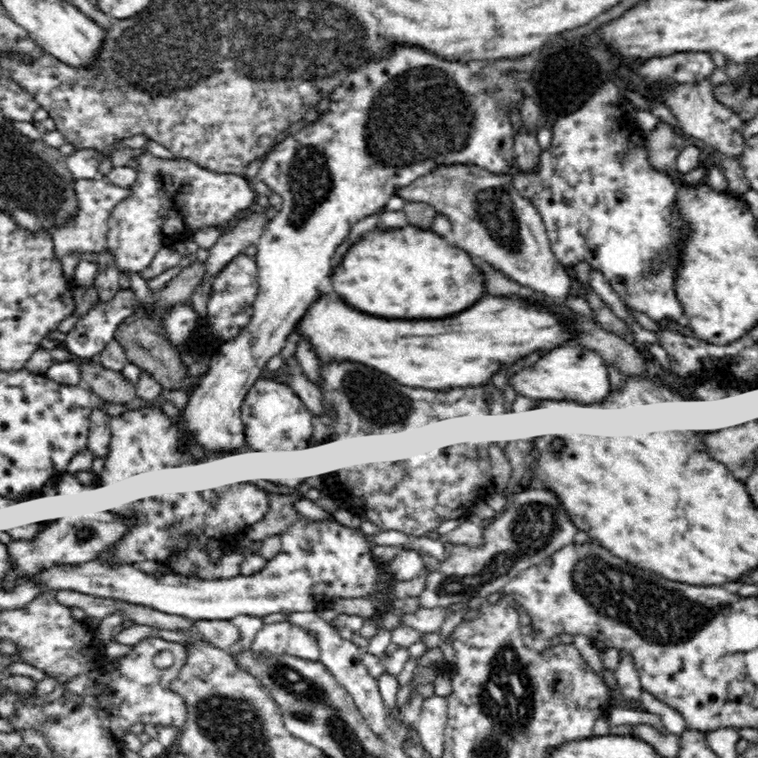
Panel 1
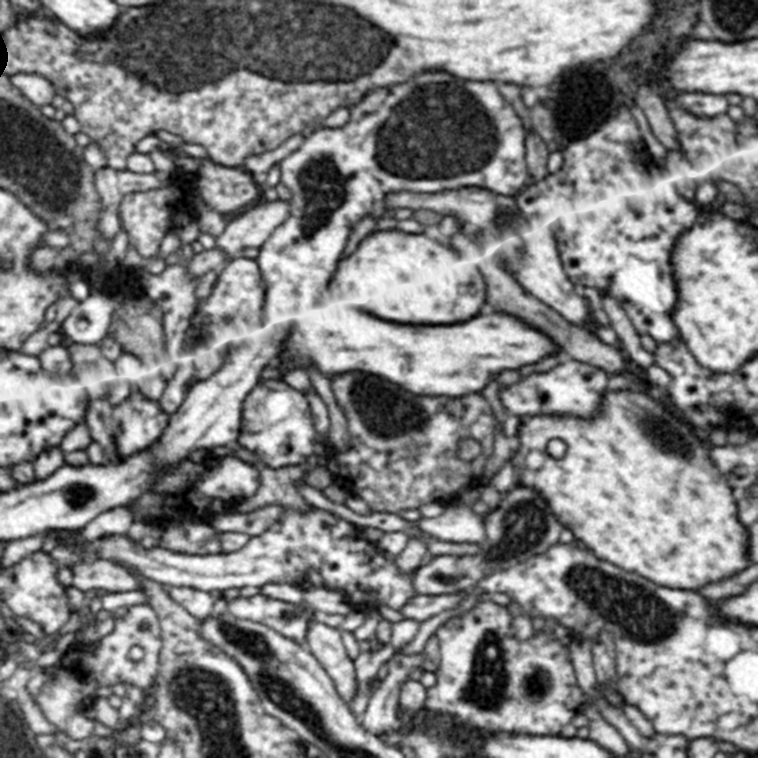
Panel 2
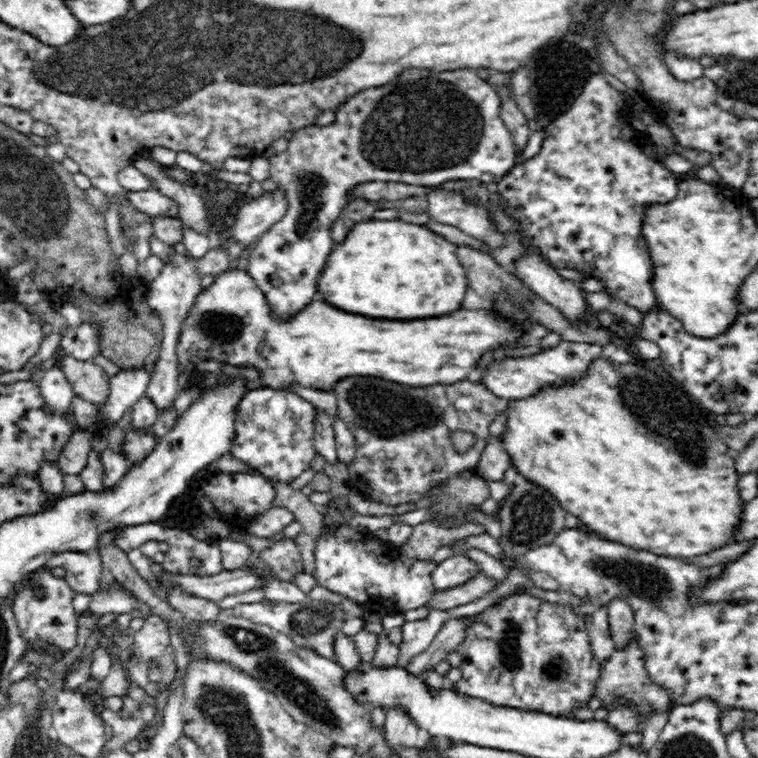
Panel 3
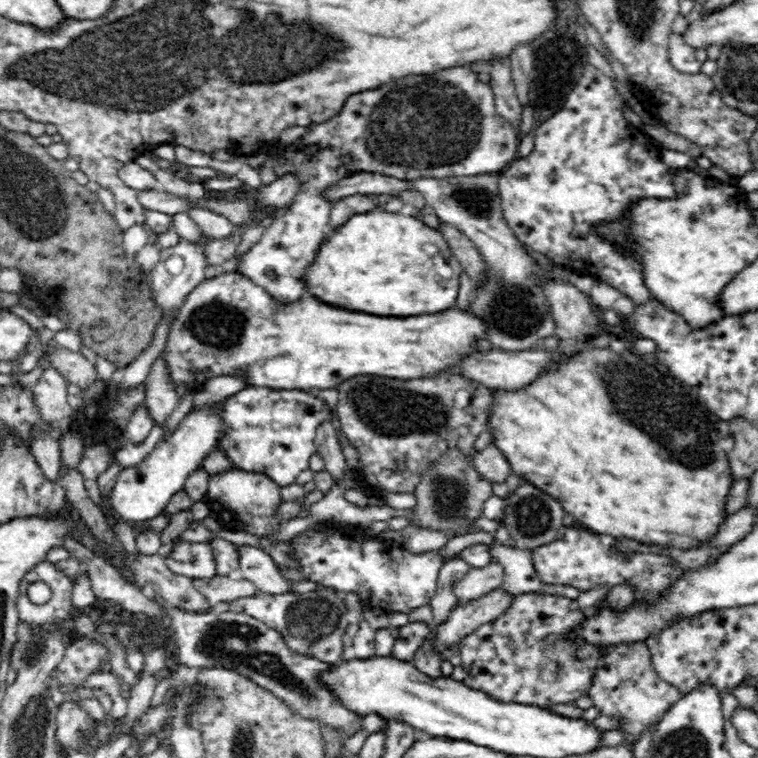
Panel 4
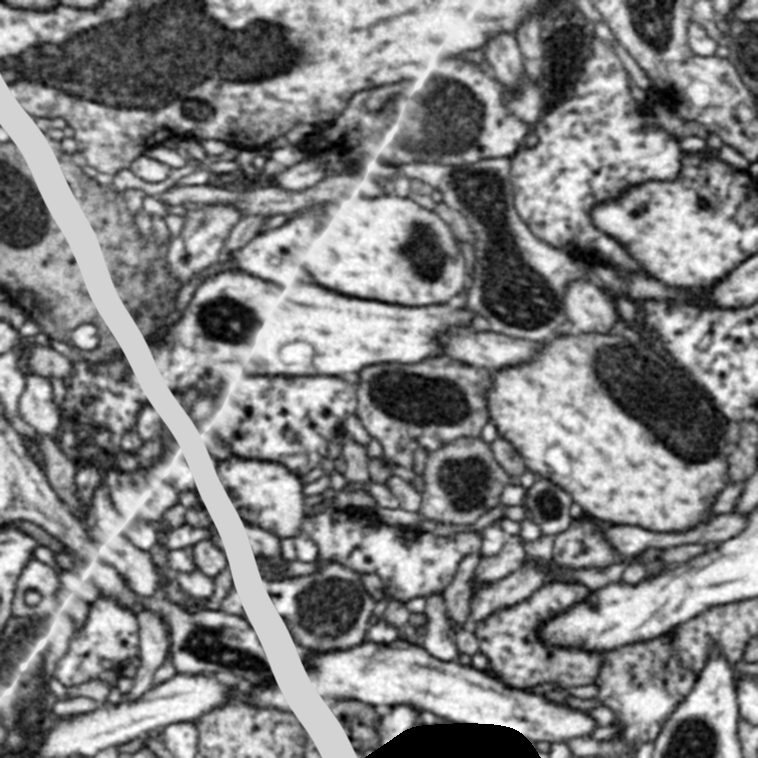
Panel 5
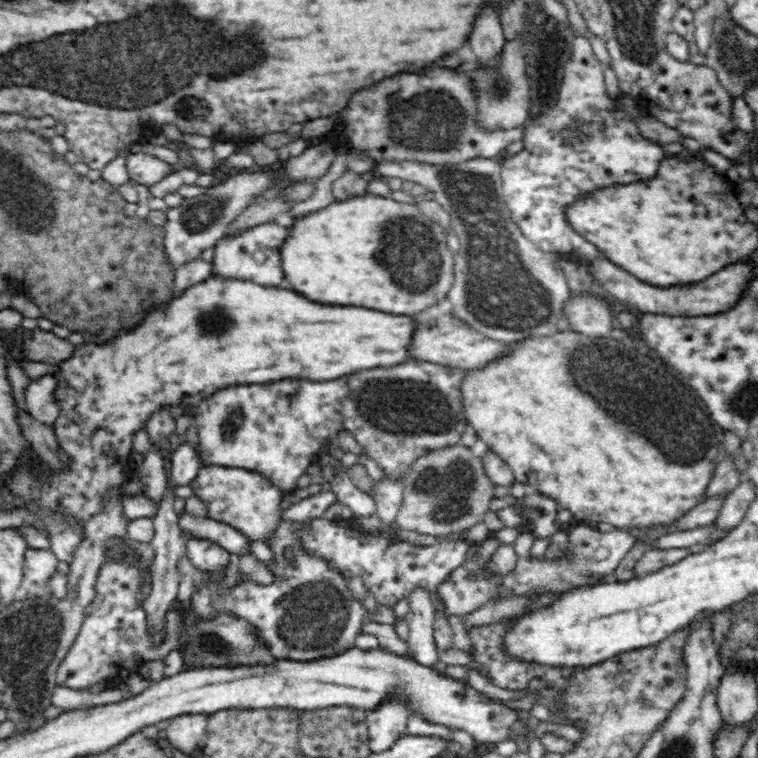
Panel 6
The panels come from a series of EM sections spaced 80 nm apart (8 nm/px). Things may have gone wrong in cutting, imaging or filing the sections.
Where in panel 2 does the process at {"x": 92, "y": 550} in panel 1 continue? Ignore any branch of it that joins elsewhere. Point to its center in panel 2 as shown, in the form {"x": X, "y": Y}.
{"x": 437, "y": 133}

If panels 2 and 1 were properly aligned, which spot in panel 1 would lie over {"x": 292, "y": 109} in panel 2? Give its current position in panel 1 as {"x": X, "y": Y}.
{"x": 273, "y": 106}

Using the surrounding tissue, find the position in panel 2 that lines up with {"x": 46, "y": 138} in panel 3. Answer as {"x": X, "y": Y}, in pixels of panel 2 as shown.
{"x": 63, "y": 113}

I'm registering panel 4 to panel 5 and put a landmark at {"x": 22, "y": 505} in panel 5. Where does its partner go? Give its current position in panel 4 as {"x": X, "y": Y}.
{"x": 27, "y": 500}

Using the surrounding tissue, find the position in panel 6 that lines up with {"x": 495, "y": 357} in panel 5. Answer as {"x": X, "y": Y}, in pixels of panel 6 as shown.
{"x": 484, "y": 365}

